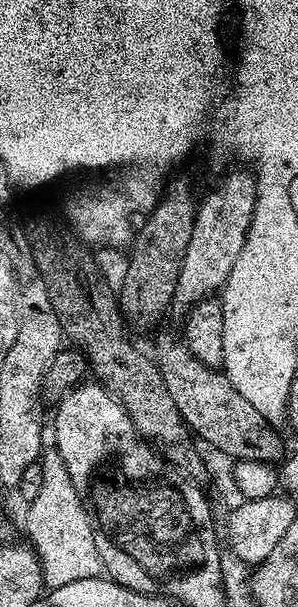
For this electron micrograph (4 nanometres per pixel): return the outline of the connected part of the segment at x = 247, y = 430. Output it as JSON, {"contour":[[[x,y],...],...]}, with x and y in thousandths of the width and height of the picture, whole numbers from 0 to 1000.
{"contour":[[[540,550],[513,563],[507,588],[523,596],[587,672],[601,672],[607,692],[678,730],[718,735],[768,758],[869,758],[940,763],[943,722],[919,703],[822,657],[789,646],[775,626],[738,608],[688,603],[621,570],[604,555]]]}

